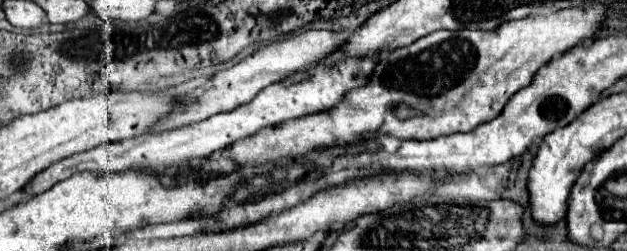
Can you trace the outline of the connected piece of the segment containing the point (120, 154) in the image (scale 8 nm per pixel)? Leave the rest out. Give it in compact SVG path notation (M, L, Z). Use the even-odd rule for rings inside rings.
M346 57L346 61L338 61L338 65L318 63L306 71L298 71L290 75L286 81L268 85L262 93L258 93L258 97L254 97L254 101L240 105L234 111L216 113L214 117L202 119L194 125L184 125L184 127L162 131L162 133L146 133L146 137L134 137L130 141L100 145L86 153L66 157L66 161L60 161L58 165L52 165L50 169L38 173L38 177L30 181L32 191L28 191L28 195L42 193L50 189L52 185L56 185L58 181L68 179L70 175L80 173L84 169L94 169L100 173L116 173L116 171L134 169L134 167L166 169L166 167L180 167L180 165L196 163L214 151L230 147L234 141L242 137L252 137L252 133L258 133L258 129L280 125L282 121L288 121L294 117L306 117L308 113L322 113L322 109L332 109L350 89L366 85L378 61L380 57Z

